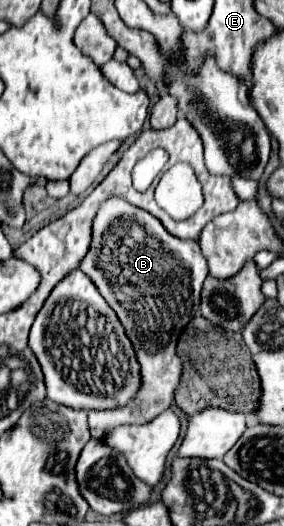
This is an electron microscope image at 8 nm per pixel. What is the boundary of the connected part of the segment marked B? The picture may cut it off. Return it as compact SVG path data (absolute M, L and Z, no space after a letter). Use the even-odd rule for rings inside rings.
M110 198L92 220L92 242L80 262L80 270L118 314L136 350L142 378L138 394L126 406L88 412L90 434L100 438L112 426L146 424L174 402L174 390L182 372L176 342L182 328L200 312L200 288L208 266L196 240L176 238L150 212L122 198Z

